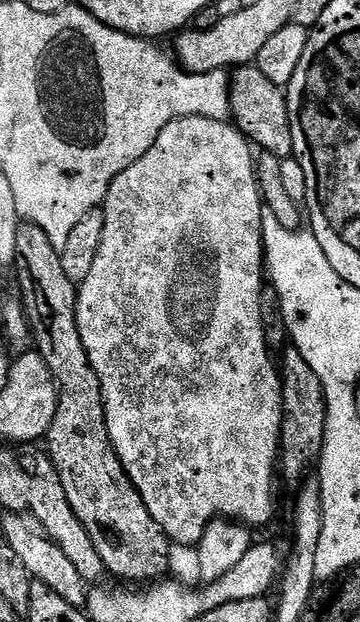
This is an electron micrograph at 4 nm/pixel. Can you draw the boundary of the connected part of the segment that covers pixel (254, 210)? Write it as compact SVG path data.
M191 116L191 117L190 117L190 118L176 118L176 119L175 119L175 121L174 121L174 122L172 122L172 123L171 123L171 124L167 124L167 128L163 128L163 129L162 129L162 130L161 130L161 131L160 131L160 132L159 132L159 136L158 136L158 137L157 137L157 139L156 139L156 140L155 140L155 144L151 144L151 148L150 148L150 149L149 149L149 151L148 151L148 152L146 152L146 153L145 153L145 155L143 155L143 156L142 156L142 157L141 157L141 158L140 158L140 159L139 159L139 160L135 160L135 164L131 164L131 168L127 168L127 169L126 169L126 170L124 170L124 172L122 172L122 174L121 174L121 175L119 175L119 177L117 177L117 179L116 179L116 180L115 180L115 181L114 181L114 182L113 182L113 183L112 183L112 184L111 184L111 188L110 188L110 189L109 189L109 191L108 191L108 192L107 192L107 196L106 196L106 197L105 197L105 201L104 201L104 203L103 203L103 209L104 209L104 211L105 211L105 215L104 215L104 216L103 216L103 240L99 240L99 254L98 254L98 255L97 255L97 256L95 256L95 264L94 264L94 265L92 265L92 267L91 267L91 273L89 273L89 274L88 274L88 276L87 276L87 280L83 280L83 281L82 281L82 282L80 282L80 284L79 284L79 289L78 289L78 291L77 291L77 327L78 327L78 328L79 328L79 336L80 336L80 337L81 337L81 339L82 339L82 340L83 340L83 348L84 348L84 349L85 349L85 351L86 351L86 352L87 352L87 356L88 356L88 357L89 357L89 359L90 359L90 360L91 360L91 368L95 368L95 372L96 372L96 373L97 373L97 375L98 375L98 376L99 376L99 384L100 384L100 385L101 385L101 395L102 395L102 396L103 396L103 404L104 404L104 405L105 405L105 419L106 419L106 420L107 420L107 432L108 432L108 433L109 433L109 435L110 435L110 436L111 436L111 444L112 444L112 445L113 445L113 447L114 447L114 448L115 448L115 452L116 452L116 453L117 453L117 455L118 455L118 456L119 456L119 460L120 460L120 461L121 461L121 463L122 463L122 464L123 464L123 468L124 468L124 469L125 469L125 471L126 471L126 472L127 472L127 476L128 476L128 477L129 477L129 479L130 479L130 480L131 480L131 481L133 481L133 483L134 483L134 484L135 484L135 488L136 488L136 489L137 489L137 491L138 491L138 492L139 492L139 496L143 496L143 504L147 504L147 512L151 512L151 516L152 516L152 517L153 517L153 518L154 518L154 520L155 520L155 521L156 521L156 522L158 522L158 524L159 524L159 525L160 525L160 526L161 526L161 527L162 527L162 528L163 528L163 532L164 532L164 533L165 533L165 535L167 535L167 537L169 537L169 540L170 540L170 543L173 543L173 544L176 544L176 545L178 545L178 546L192 546L192 547L196 547L196 545L197 545L197 543L198 543L198 542L200 542L200 540L201 540L201 537L202 537L202 536L203 536L203 532L204 532L204 531L205 531L205 529L206 529L206 528L207 528L207 527L208 527L208 526L209 526L209 523L210 523L210 522L212 522L212 521L214 521L214 520L217 520L217 519L220 519L220 518L222 518L222 519L225 519L225 520L236 520L236 521L238 521L238 522L240 522L240 523L242 523L242 524L244 524L244 525L246 525L246 526L248 526L248 527L250 527L250 528L256 528L256 526L265 526L265 525L267 525L267 524L268 524L268 522L269 522L269 520L270 520L270 519L271 519L271 518L272 518L272 516L273 516L273 474L274 474L274 478L275 478L275 471L276 471L276 470L277 470L277 469L278 469L278 466L279 466L279 447L280 447L280 445L281 445L281 371L280 371L280 369L279 369L279 366L278 366L278 363L277 363L277 362L276 362L276 361L275 361L275 358L274 358L274 355L273 355L273 358L272 358L272 356L271 356L271 355L269 355L269 354L272 354L272 353L271 353L271 348L270 348L270 346L269 346L269 345L268 345L268 344L266 344L266 343L265 343L265 333L264 333L264 332L263 332L263 316L262 316L262 315L261 315L261 287L262 287L262 285L263 285L263 267L264 267L264 265L265 265L265 241L264 241L264 240L263 240L263 236L262 236L262 235L261 235L261 211L262 211L262 209L263 209L263 203L262 203L262 200L261 200L261 188L260 188L260 186L258 186L258 184L257 184L257 171L256 171L256 169L255 169L255 150L254 150L254 147L253 147L253 146L252 146L252 145L251 145L251 143L250 143L250 141L249 141L249 139L248 139L248 138L246 138L246 137L245 137L245 135L244 135L244 134L242 134L242 133L241 133L241 131L240 131L240 130L238 130L238 129L237 129L237 127L236 127L236 125L233 125L233 124L230 124L230 123L229 123L229 122L228 122L228 121L223 121L223 122L220 122L220 121L219 121L219 120L211 120L211 119L210 119L210 118L204 118L204 117L203 117L203 116Z

